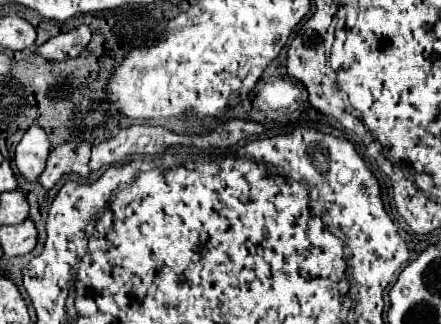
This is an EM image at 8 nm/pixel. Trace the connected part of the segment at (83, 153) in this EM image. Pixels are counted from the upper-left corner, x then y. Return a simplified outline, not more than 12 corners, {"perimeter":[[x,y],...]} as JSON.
{"perimeter":[[66,142],[48,156],[44,190],[66,174],[88,180],[90,144]]}

